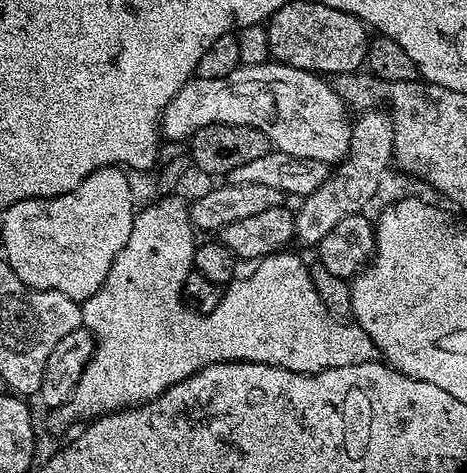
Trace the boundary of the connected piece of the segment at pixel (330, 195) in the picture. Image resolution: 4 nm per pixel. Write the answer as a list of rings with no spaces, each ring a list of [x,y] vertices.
[[[376,108],[364,111],[358,118],[352,125],[347,157],[334,167],[325,184],[321,184],[321,188],[317,188],[317,192],[308,198],[302,199],[298,203],[299,210],[294,211],[295,238],[303,246],[318,247],[319,242],[325,240],[325,236],[329,236],[329,232],[333,232],[341,220],[345,220],[345,216],[364,213],[387,174],[387,165],[392,165],[395,145],[390,115]]]

